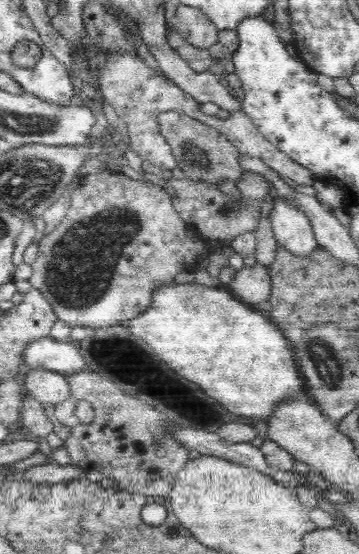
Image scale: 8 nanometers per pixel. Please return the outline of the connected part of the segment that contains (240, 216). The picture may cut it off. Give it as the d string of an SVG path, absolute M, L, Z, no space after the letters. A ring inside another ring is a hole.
M244 171L242 181L236 181L237 190L239 191L239 200L228 194L224 194L218 187L196 183L192 179L171 177L163 185L168 192L170 199L173 201L174 208L185 223L193 226L200 231L210 241L220 242L230 241L235 236L246 231L255 231L258 229L258 223L261 221L262 207L264 199L270 193L270 185L260 174L250 171Z

